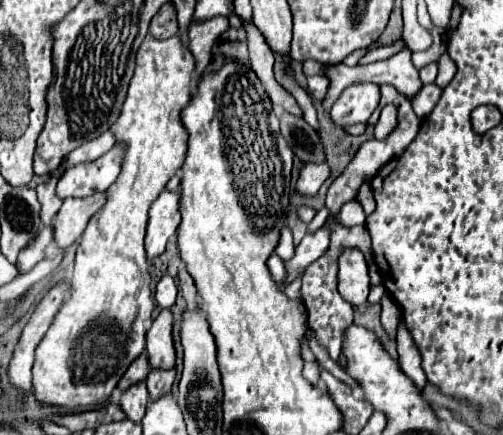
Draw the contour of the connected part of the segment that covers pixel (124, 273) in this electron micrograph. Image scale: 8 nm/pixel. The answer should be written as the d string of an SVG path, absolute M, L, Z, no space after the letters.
M147 36L137 52L137 66L129 84L127 100L123 104L121 116L111 126L115 138L127 144L123 170L117 182L113 182L113 186L107 190L107 204L91 218L87 230L83 232L81 244L77 248L71 292L35 350L33 392L41 404L63 408L103 406L117 388L117 382L125 374L127 366L137 356L141 356L141 352L145 352L145 322L153 312L153 298L149 288L151 276L145 254L147 212L185 160L189 134L185 126L181 126L181 110L189 104L191 98L189 84L193 70L195 58L179 36L173 36L169 40L155 40Z

